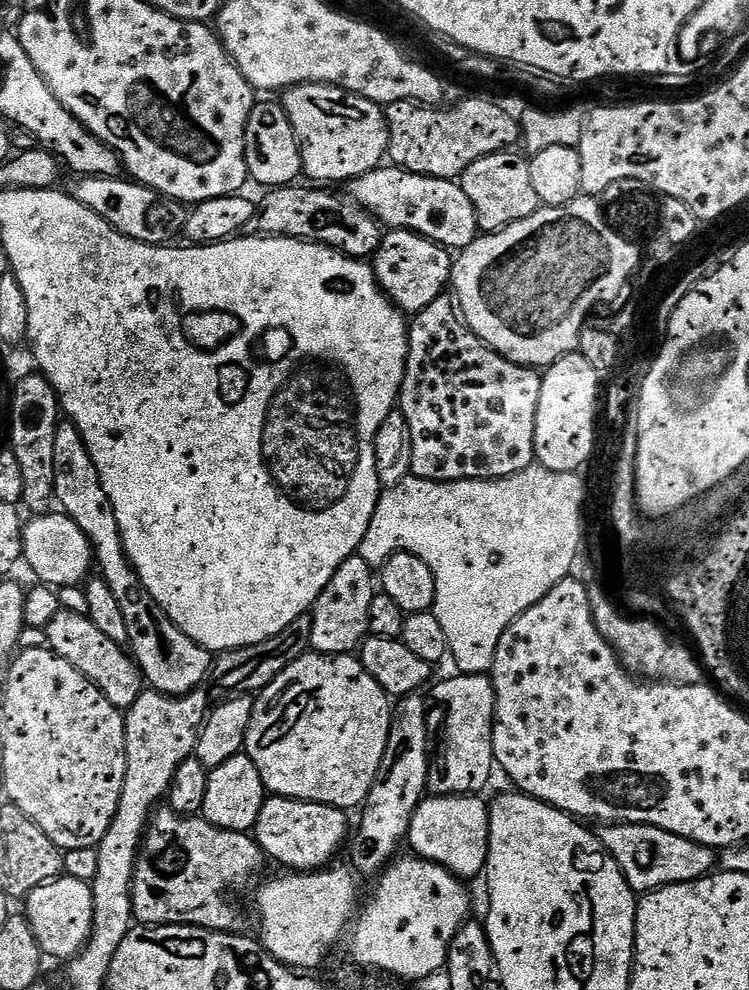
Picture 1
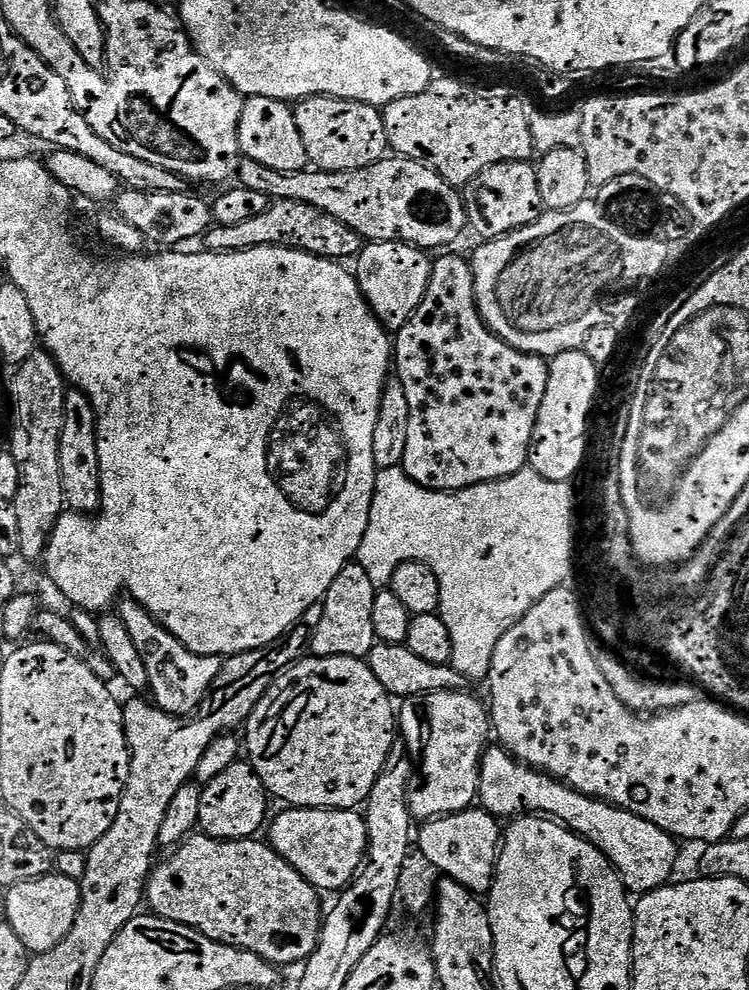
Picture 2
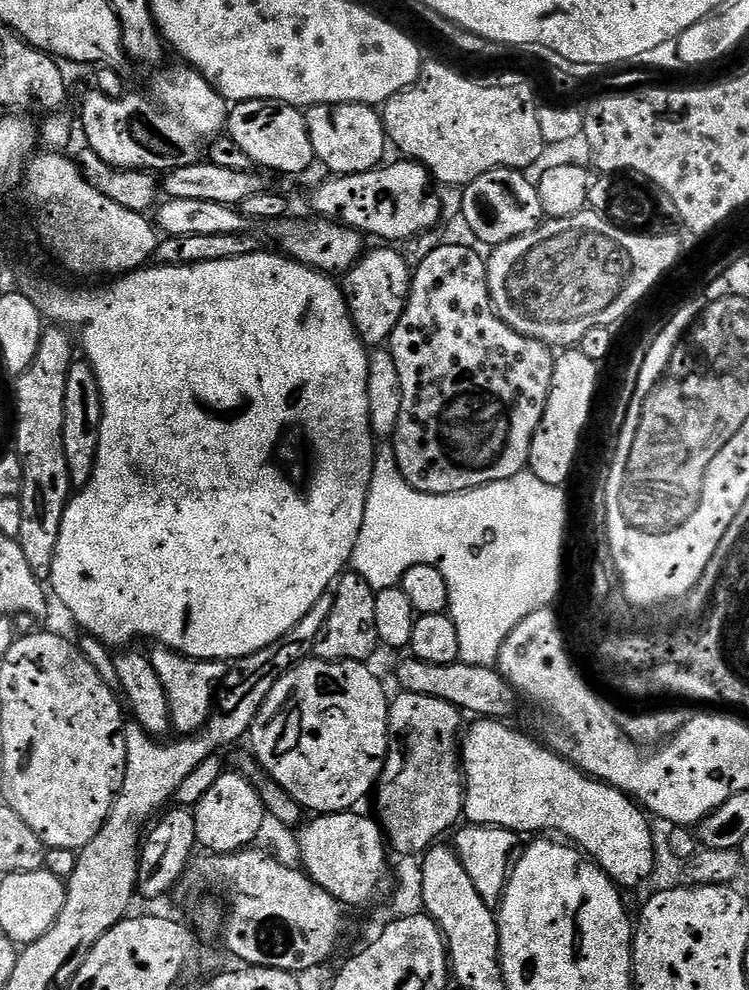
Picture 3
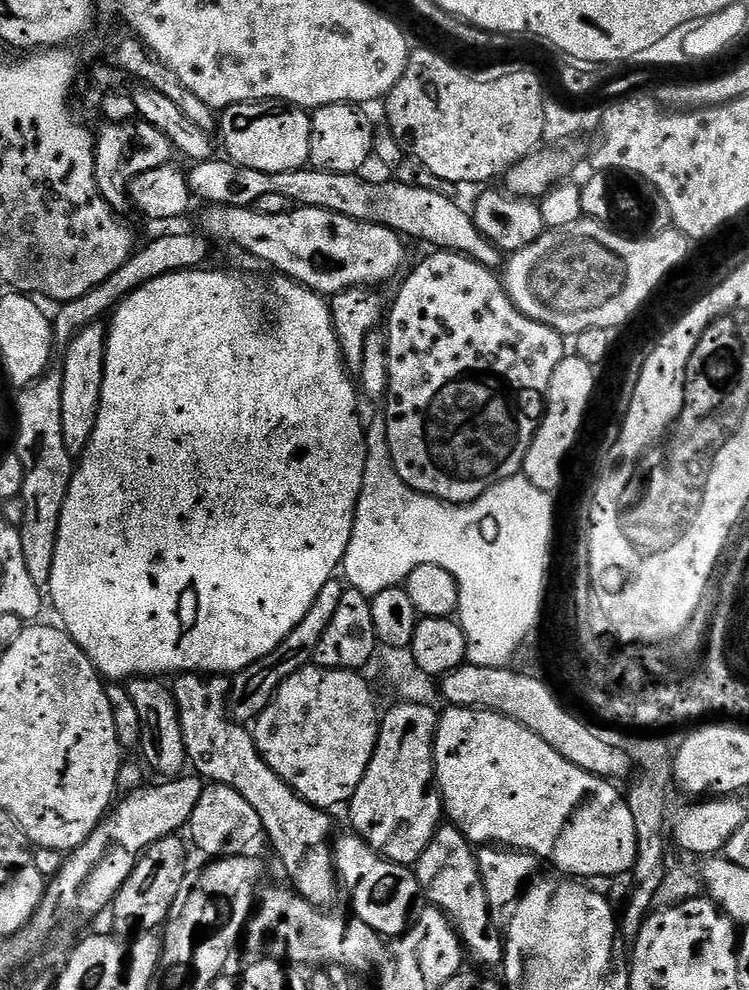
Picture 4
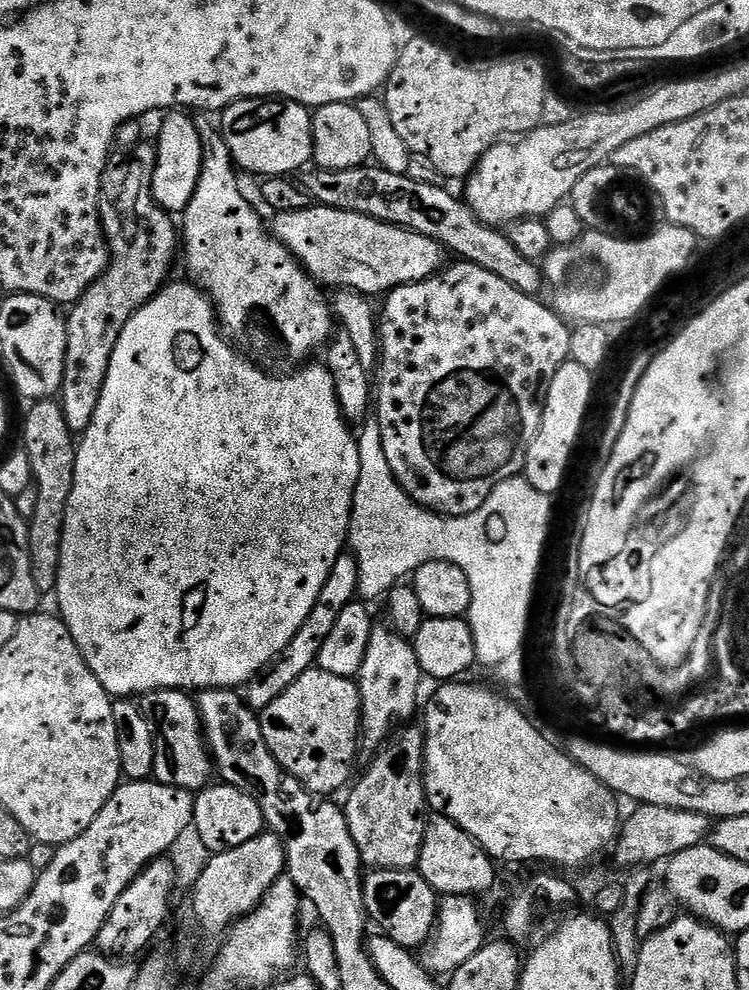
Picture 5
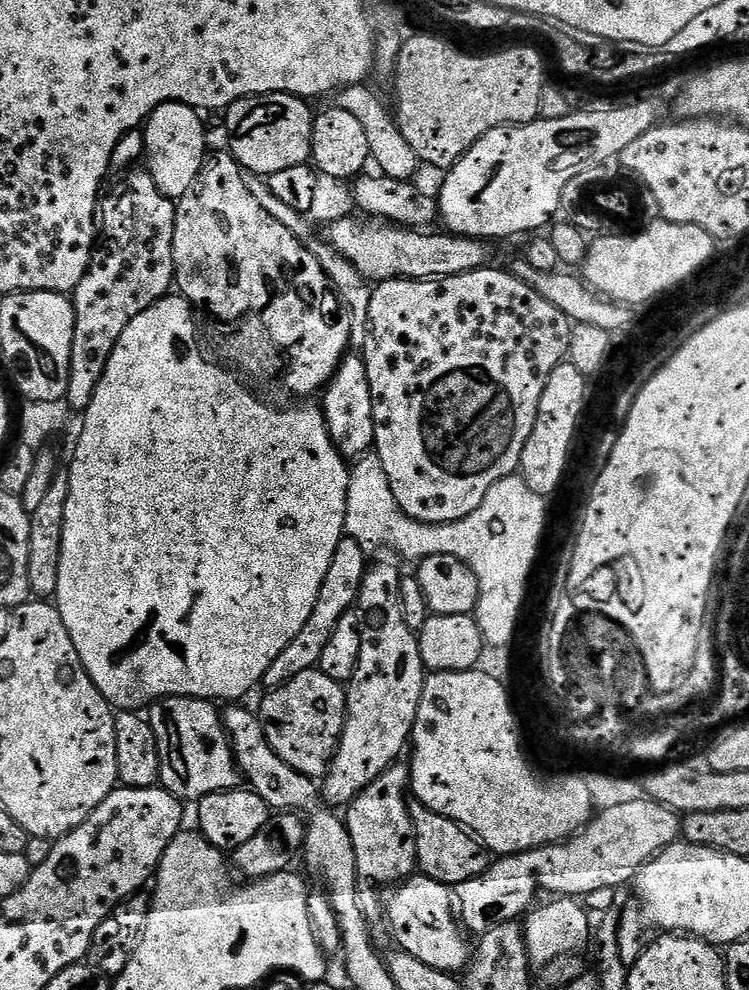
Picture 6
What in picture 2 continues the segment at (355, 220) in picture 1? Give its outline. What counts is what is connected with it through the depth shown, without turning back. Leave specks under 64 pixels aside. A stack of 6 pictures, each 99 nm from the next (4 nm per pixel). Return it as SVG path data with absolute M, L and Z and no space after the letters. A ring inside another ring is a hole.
M289 200L271 201L263 214L235 226L216 224L202 237L203 247L210 252L245 252L251 248L293 248L337 262L348 262L359 256L365 243L357 232L346 226L346 222L338 222L338 218L326 214L326 210L318 210L318 206L306 206L306 202Z

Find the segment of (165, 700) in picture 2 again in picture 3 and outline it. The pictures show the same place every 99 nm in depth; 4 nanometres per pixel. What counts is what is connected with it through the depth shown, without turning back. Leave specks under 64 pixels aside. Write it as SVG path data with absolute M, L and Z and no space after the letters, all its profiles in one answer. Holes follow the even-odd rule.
M156 646L153 649L153 652L150 652L152 669L154 674L158 674L158 678L162 682L162 690L166 690L166 702L170 706L170 714L172 715L172 728L175 731L180 731L177 733L181 737L194 736L203 728L204 723L208 721L208 716L212 713L216 690L226 678L229 665L223 660L195 660L163 646Z

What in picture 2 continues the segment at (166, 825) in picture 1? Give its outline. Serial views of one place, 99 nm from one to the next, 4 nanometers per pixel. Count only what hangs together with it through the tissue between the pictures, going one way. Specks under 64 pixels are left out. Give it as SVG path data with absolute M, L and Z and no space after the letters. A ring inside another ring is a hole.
M193 834L183 840L181 844L175 845L173 852L176 853L165 864L157 863L152 871L148 873L146 904L147 907L152 907L149 908L151 915L160 916L163 920L169 920L170 922L178 922L182 926L190 926L194 930L206 934L206 938L210 938L214 942L241 948L277 966L296 963L296 965L299 965L301 962L307 960L309 954L318 946L318 942L320 941L320 926L322 923L322 908L320 912L319 900L321 897L318 895L317 889L313 888L310 882L306 882L306 878L302 878L302 874L298 874L298 870L294 870L294 866L286 863L272 849L271 844L260 838L250 840L215 840L203 834Z

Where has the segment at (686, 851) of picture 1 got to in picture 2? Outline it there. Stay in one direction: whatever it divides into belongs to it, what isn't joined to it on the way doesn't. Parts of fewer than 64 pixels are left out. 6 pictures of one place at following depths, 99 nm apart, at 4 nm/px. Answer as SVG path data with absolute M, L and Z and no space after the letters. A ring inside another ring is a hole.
M492 746L485 751L480 759L480 795L479 807L497 818L519 818L525 814L539 814L544 818L551 818L568 828L584 840L589 840L595 848L602 853L615 868L620 881L632 894L652 892L655 888L662 888L673 879L672 871L676 868L677 837L669 832L662 831L654 822L646 822L646 818L638 818L638 814L627 812L625 808L615 808L605 800L595 800L593 796L583 796L567 784L560 783L553 776L537 772L526 764L520 763L516 757L511 756L506 749Z

